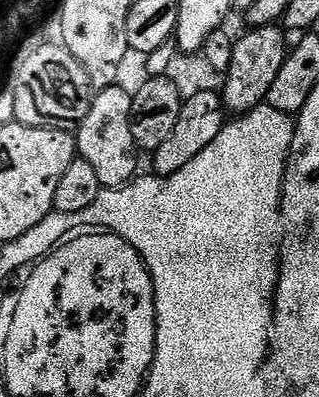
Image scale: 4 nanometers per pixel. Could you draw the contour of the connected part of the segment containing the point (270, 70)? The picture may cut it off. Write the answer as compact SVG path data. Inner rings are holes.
M277 24L250 27L245 30L247 33L242 38L239 36L235 40L232 63L226 68L220 88L223 106L231 114L248 113L256 106L263 104L276 75L280 75L280 67L286 58L288 44L286 45L285 37L287 34L278 28Z

